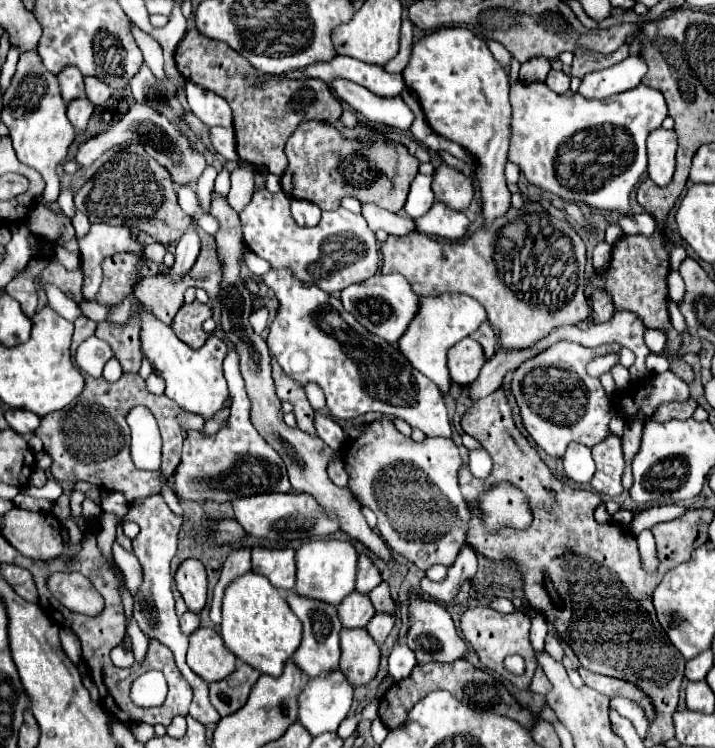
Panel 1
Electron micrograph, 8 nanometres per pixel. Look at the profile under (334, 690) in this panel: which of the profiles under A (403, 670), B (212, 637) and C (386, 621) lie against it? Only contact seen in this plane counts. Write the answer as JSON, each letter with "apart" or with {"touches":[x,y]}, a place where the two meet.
{"A":"apart","B":"apart","C":"apart"}

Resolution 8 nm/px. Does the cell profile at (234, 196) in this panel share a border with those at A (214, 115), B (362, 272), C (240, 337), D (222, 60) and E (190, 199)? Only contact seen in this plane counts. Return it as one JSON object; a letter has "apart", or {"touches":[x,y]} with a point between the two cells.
{"A":"apart","B":{"touches":[248,203]},"C":{"touches":[231,206]},"D":{"touches":[253,165]},"E":"apart"}

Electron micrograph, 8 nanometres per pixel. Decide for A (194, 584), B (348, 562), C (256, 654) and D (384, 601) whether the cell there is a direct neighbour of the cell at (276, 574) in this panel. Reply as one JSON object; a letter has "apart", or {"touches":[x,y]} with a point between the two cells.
{"A":"apart","B":{"touches":[295,570]},"C":{"touches":[267,579]},"D":"apart"}

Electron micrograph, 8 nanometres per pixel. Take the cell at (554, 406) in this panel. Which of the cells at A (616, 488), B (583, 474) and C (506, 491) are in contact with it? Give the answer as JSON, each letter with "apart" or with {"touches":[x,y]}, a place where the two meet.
{"A":{"touches":[602,439]},"B":{"touches":[576,442]},"C":"apart"}

